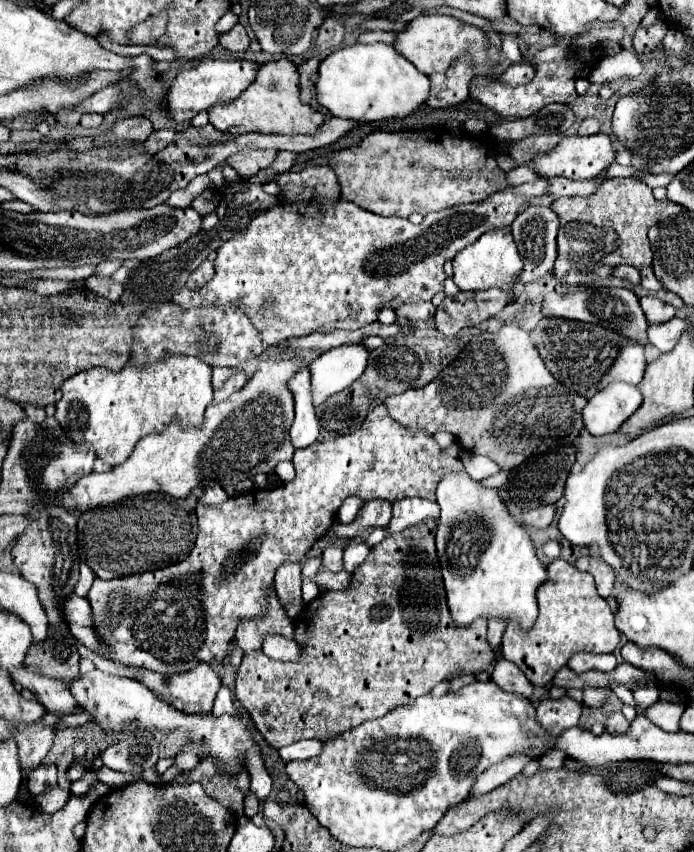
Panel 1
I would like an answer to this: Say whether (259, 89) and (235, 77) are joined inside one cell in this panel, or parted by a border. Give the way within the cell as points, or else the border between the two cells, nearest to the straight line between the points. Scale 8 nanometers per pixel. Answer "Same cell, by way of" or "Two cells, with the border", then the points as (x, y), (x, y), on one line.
Two cells, with the border (208, 111), (214, 106), (224, 105), (239, 98), (240, 94), (247, 90), (248, 86), (256, 79), (257, 71), (261, 65)

